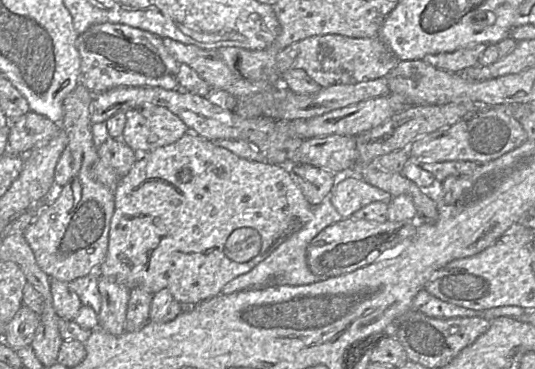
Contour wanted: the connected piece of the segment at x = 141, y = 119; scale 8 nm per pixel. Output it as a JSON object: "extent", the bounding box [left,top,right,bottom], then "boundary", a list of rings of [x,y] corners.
{"extent":[121,105,190,154],"boundary":[[[143,105],[125,112],[126,123],[121,140],[137,154],[145,154],[157,148],[171,145],[190,132],[184,122],[165,107]]]}

